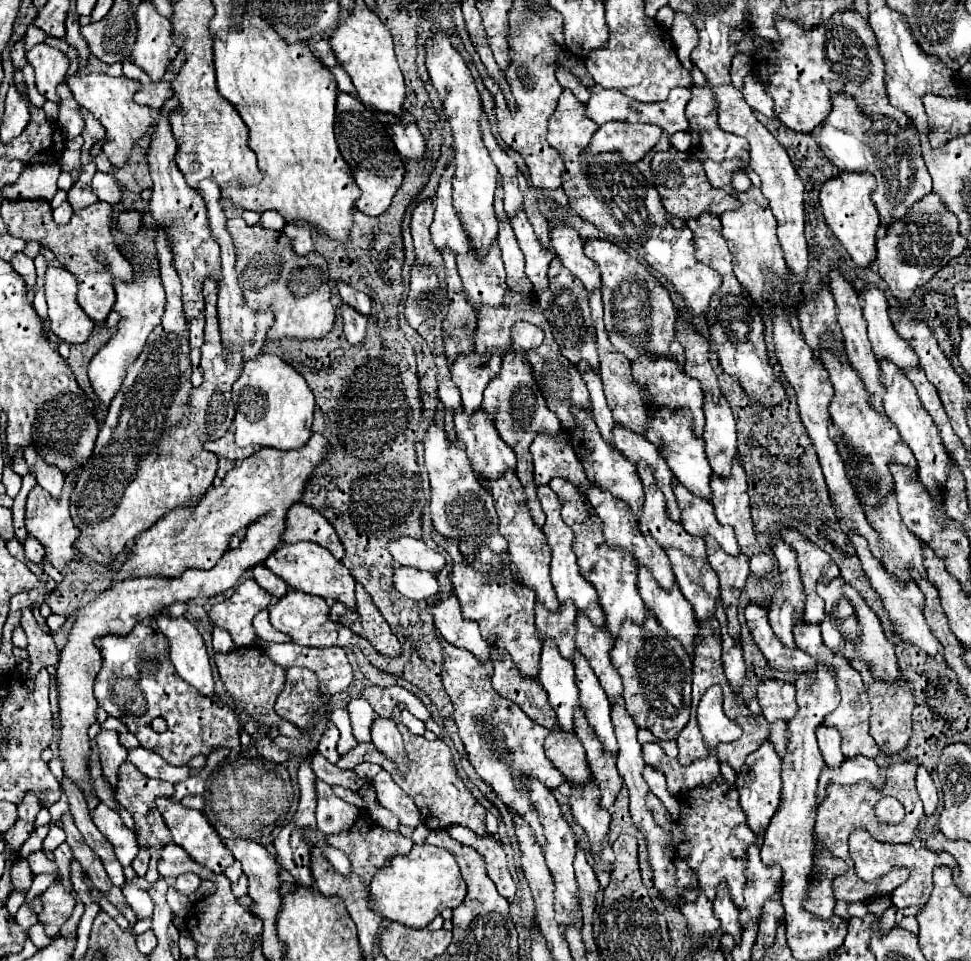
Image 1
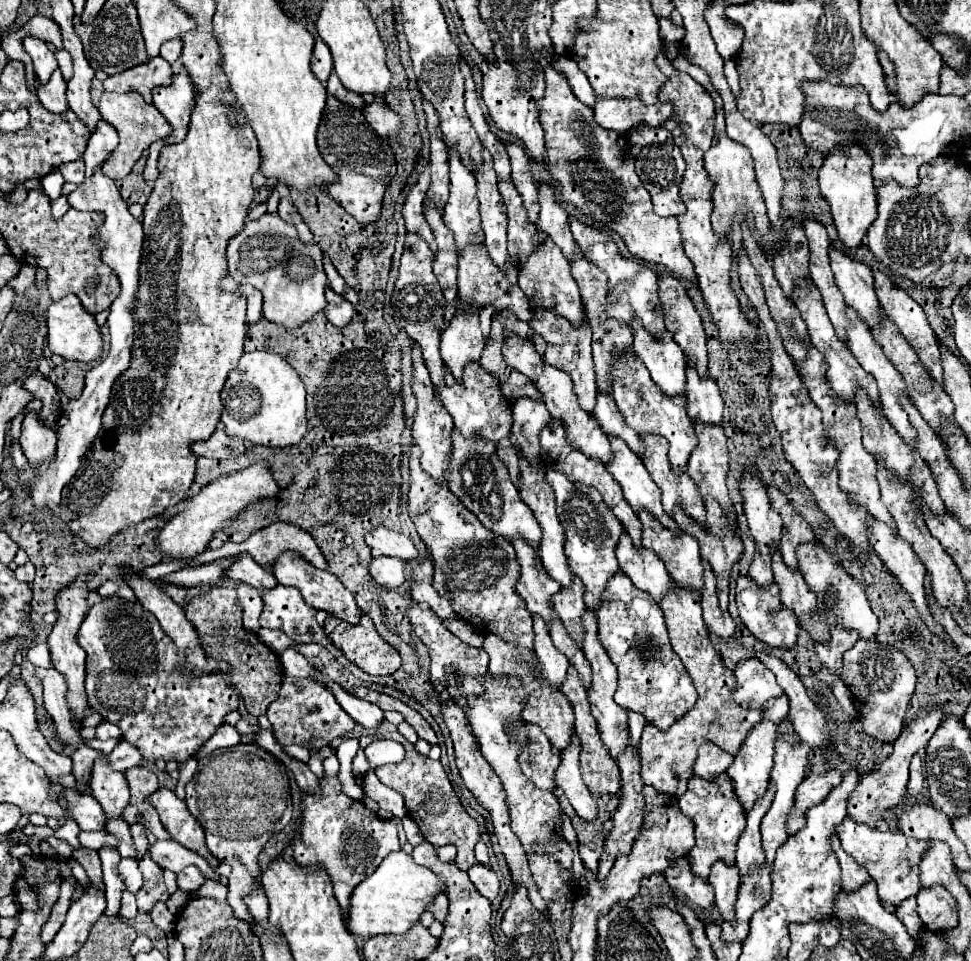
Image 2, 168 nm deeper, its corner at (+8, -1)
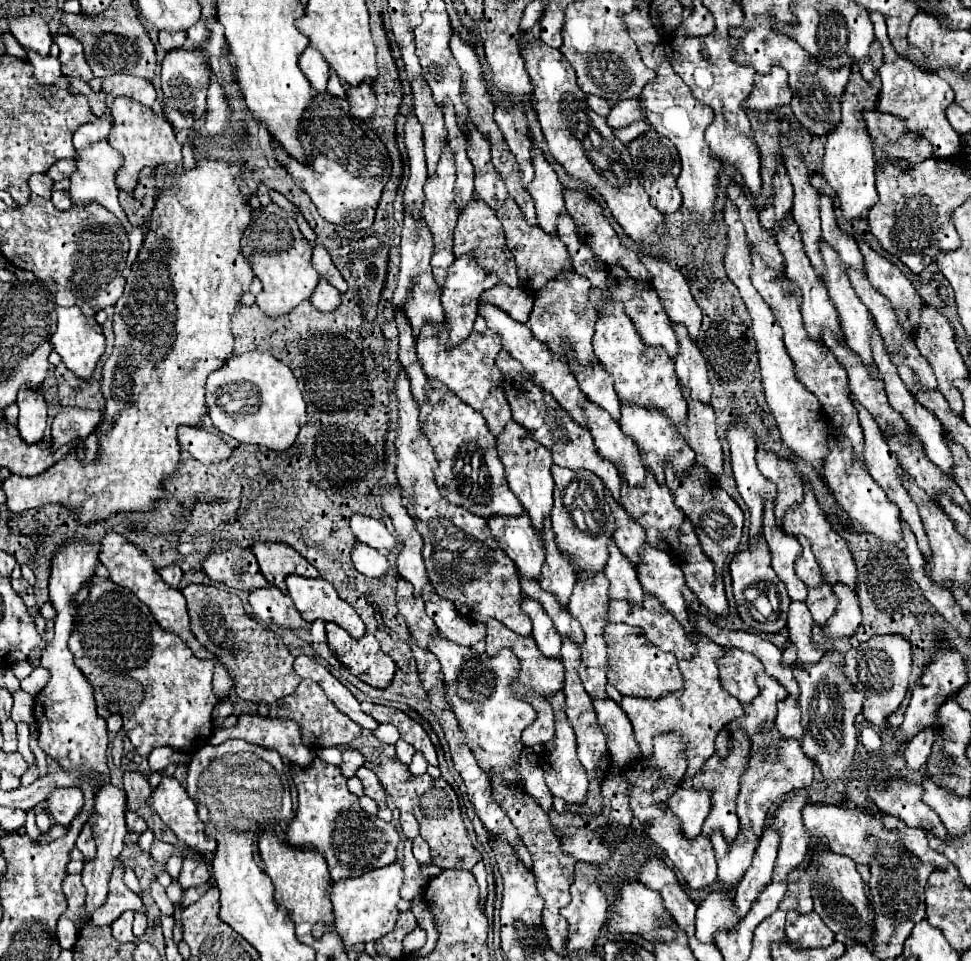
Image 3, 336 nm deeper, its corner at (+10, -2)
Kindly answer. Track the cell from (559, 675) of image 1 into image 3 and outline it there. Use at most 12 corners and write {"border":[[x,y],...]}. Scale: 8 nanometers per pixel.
{"border":[[523,596],[521,608],[533,620],[533,638],[545,656],[559,656],[561,636],[537,604]]}

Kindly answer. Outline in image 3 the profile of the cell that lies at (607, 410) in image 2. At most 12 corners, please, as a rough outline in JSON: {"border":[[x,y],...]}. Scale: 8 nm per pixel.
{"border":[[571,368],[583,394],[619,420],[619,398],[605,368]]}

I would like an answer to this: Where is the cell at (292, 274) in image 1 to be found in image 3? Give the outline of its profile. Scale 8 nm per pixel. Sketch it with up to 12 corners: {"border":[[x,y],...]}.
{"border":[[261,206],[241,250],[257,306],[289,314],[311,298],[313,248],[283,208]]}

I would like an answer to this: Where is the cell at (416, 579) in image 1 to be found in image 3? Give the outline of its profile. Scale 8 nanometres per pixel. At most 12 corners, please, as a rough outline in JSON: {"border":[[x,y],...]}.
{"border":[[361,542],[351,560],[361,574],[381,578],[389,568],[385,554]]}

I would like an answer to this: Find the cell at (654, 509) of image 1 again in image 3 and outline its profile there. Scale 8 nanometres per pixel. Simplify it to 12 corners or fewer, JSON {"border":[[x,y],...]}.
{"border":[[585,400],[599,454],[629,486],[645,480],[637,444],[603,408]]}

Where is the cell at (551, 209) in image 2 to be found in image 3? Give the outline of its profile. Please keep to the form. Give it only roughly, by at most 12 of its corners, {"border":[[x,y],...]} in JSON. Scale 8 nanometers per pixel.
{"border":[[533,146],[535,178],[529,192],[535,200],[537,224],[557,232],[565,210],[563,184]]}

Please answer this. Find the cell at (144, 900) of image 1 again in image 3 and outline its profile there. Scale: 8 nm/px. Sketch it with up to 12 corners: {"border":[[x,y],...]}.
{"border":[[133,912],[111,924],[115,940],[133,942]]}

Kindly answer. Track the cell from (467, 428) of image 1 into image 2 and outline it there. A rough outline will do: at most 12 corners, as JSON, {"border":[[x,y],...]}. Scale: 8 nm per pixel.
{"border":[[479,365],[435,391],[467,439],[511,433],[511,405]]}

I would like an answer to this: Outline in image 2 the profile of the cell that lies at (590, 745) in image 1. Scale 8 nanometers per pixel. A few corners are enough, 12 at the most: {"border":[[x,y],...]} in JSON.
{"border":[[573,667],[561,685],[575,711],[581,773],[593,797],[621,787],[619,767],[601,743],[587,691]]}

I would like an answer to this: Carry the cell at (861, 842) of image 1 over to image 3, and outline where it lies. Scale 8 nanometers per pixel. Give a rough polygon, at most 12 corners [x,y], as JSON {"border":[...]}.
{"border":[[805,804],[803,824],[829,848],[859,864],[881,844],[901,846],[901,834],[865,812]]}

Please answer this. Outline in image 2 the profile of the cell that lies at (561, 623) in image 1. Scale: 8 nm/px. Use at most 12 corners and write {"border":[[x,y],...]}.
{"border":[[525,541],[513,545],[521,565],[517,591],[531,615],[551,629],[561,587],[535,563]]}

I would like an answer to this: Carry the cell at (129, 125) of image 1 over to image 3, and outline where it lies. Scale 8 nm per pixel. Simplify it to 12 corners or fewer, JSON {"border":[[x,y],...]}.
{"border":[[115,98],[107,142],[125,162],[117,186],[133,192],[149,166],[181,164],[165,116]]}

